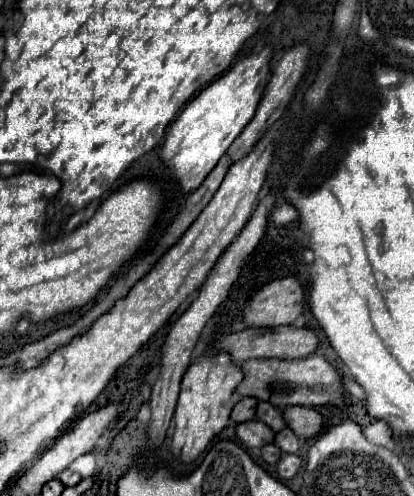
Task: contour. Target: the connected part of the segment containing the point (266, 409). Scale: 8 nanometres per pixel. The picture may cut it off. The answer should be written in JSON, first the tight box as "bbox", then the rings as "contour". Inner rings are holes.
{"bbox":[254,403,286,431],"contour":[[[258,403],[256,405],[256,417],[254,419],[260,419],[272,431],[278,431],[278,429],[284,429],[286,427],[286,423],[282,419],[282,413],[278,409],[274,409],[274,405],[270,405],[270,403]]]}

